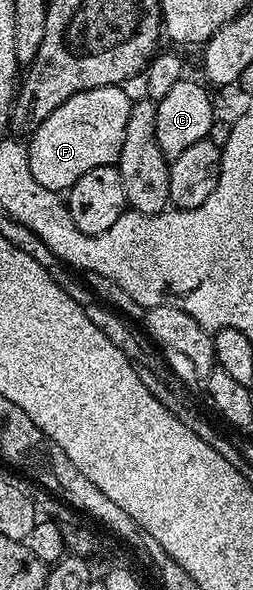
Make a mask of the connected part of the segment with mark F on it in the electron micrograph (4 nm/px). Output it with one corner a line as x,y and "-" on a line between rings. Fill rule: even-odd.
105,85
88,91
80,91
69,97
44,123
40,123
29,134
26,150
28,151
28,167
32,167
32,175
40,187
48,187
53,193
61,194
69,191
87,171
92,167
104,167
105,165
117,166
120,159
120,147
124,147
124,131
130,118
131,102
122,101
123,90
117,85

